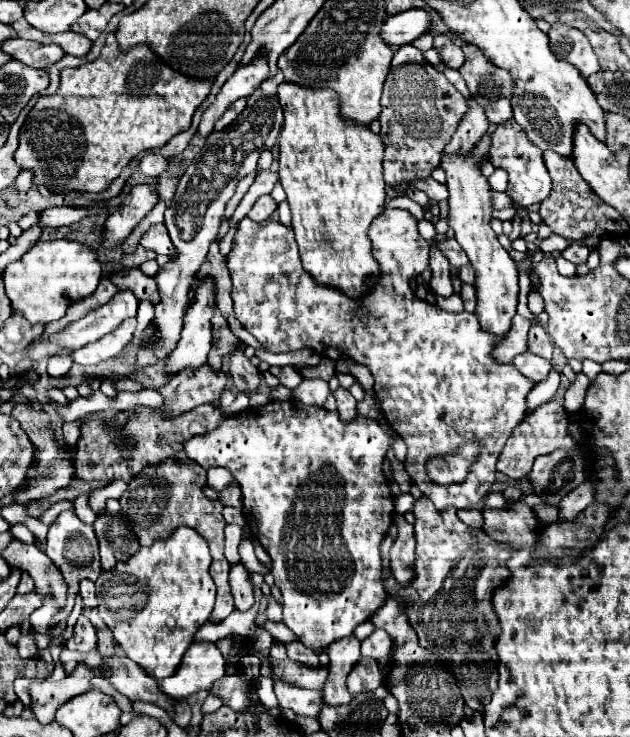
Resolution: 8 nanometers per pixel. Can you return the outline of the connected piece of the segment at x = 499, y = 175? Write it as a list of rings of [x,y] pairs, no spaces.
[[[495,170],[495,172],[489,176],[489,184],[491,184],[491,188],[497,190],[497,192],[507,192],[507,176],[505,176],[505,172]]]

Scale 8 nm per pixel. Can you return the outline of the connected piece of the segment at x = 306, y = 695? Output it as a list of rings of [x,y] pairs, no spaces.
[[[285,680],[273,682],[277,700],[281,708],[291,708],[299,716],[317,716],[323,704],[321,690],[305,690],[297,688]]]

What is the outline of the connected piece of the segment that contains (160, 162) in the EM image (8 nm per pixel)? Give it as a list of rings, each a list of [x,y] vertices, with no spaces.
[[[145,154],[139,162],[139,168],[145,176],[151,176],[151,178],[157,178],[161,172],[165,172],[169,168],[171,160],[161,156],[161,154]]]

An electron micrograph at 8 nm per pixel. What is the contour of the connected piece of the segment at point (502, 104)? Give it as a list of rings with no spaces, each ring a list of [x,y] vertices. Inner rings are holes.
[[[483,52],[469,56],[459,68],[471,96],[485,108],[489,122],[505,122],[513,116],[513,78],[503,68],[491,64]]]

